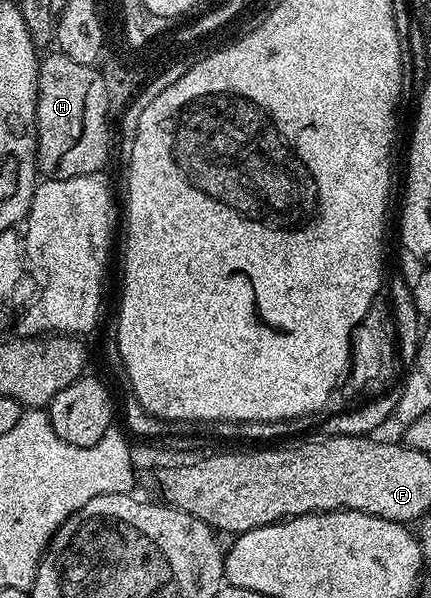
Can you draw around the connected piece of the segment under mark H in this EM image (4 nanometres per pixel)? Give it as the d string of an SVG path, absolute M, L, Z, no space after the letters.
M58 52L44 53L39 64L39 87L37 88L37 112L35 131L37 132L37 151L41 142L79 142L85 132L85 108L89 94L93 96L93 86L101 80L95 66L77 64L69 56Z

